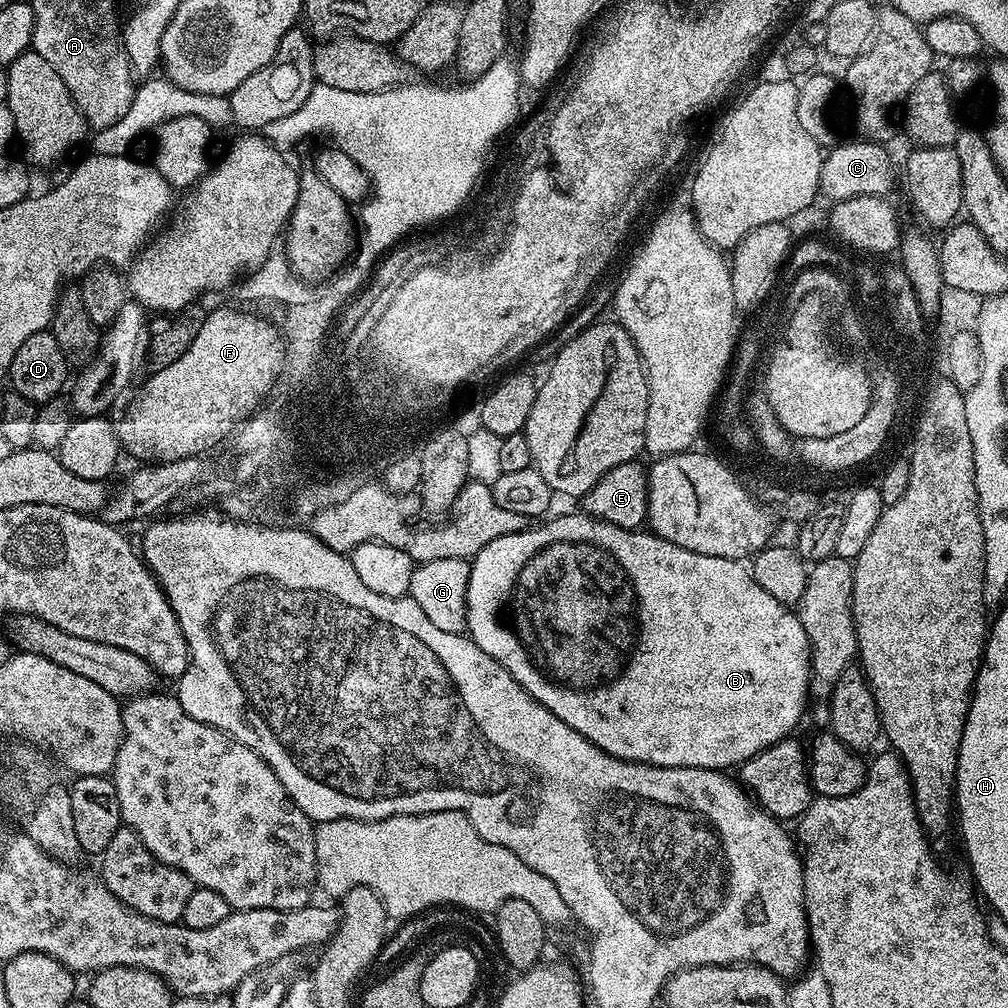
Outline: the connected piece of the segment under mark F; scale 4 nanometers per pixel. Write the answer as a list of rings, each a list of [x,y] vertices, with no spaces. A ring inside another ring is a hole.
[[[216,308],[207,313],[205,321],[202,323],[202,328],[198,330],[194,342],[190,342],[190,350],[186,350],[186,354],[182,354],[182,358],[178,358],[178,362],[174,362],[165,368],[155,369],[151,374],[152,377],[145,382],[140,388],[140,393],[133,398],[128,404],[128,409],[124,412],[124,417],[121,420],[115,421],[116,433],[120,439],[120,447],[125,453],[128,452],[132,456],[137,456],[140,462],[159,462],[162,464],[174,462],[178,459],[186,459],[191,456],[203,457],[206,452],[210,451],[215,444],[220,444],[247,416],[255,417],[258,409],[265,403],[264,400],[272,392],[272,387],[275,386],[276,380],[281,379],[281,368],[284,364],[285,348],[284,337],[281,336],[281,331],[268,318],[263,316],[255,316],[252,312],[235,312],[232,308]]]

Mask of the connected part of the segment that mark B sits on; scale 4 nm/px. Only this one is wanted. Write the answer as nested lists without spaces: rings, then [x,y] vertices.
[[[580,510],[570,513],[569,516],[560,516],[557,520],[547,520],[540,522],[545,522],[545,524],[540,524],[537,528],[536,525],[530,526],[518,534],[506,534],[506,538],[494,538],[494,542],[490,542],[490,546],[486,546],[478,555],[472,557],[470,561],[472,569],[468,575],[468,593],[466,594],[466,602],[468,603],[468,626],[466,632],[479,648],[486,650],[486,654],[490,654],[490,658],[497,660],[535,700],[542,706],[546,706],[546,710],[550,710],[550,714],[562,718],[562,722],[566,722],[566,726],[570,726],[578,734],[582,734],[582,738],[586,738],[591,744],[598,746],[602,751],[614,758],[629,760],[635,764],[653,764],[659,768],[732,770],[741,764],[745,764],[750,758],[754,758],[754,754],[774,746],[779,740],[789,739],[795,733],[792,731],[795,730],[796,723],[803,716],[806,716],[806,709],[810,704],[808,678],[812,675],[812,647],[808,645],[806,630],[802,626],[799,615],[789,605],[780,604],[778,598],[766,594],[766,590],[762,590],[762,586],[758,586],[758,582],[754,582],[751,571],[741,561],[731,560],[730,558],[714,558],[706,554],[694,554],[690,550],[682,550],[678,546],[666,542],[660,536],[653,535],[650,530],[619,528],[610,522],[589,516]]]

